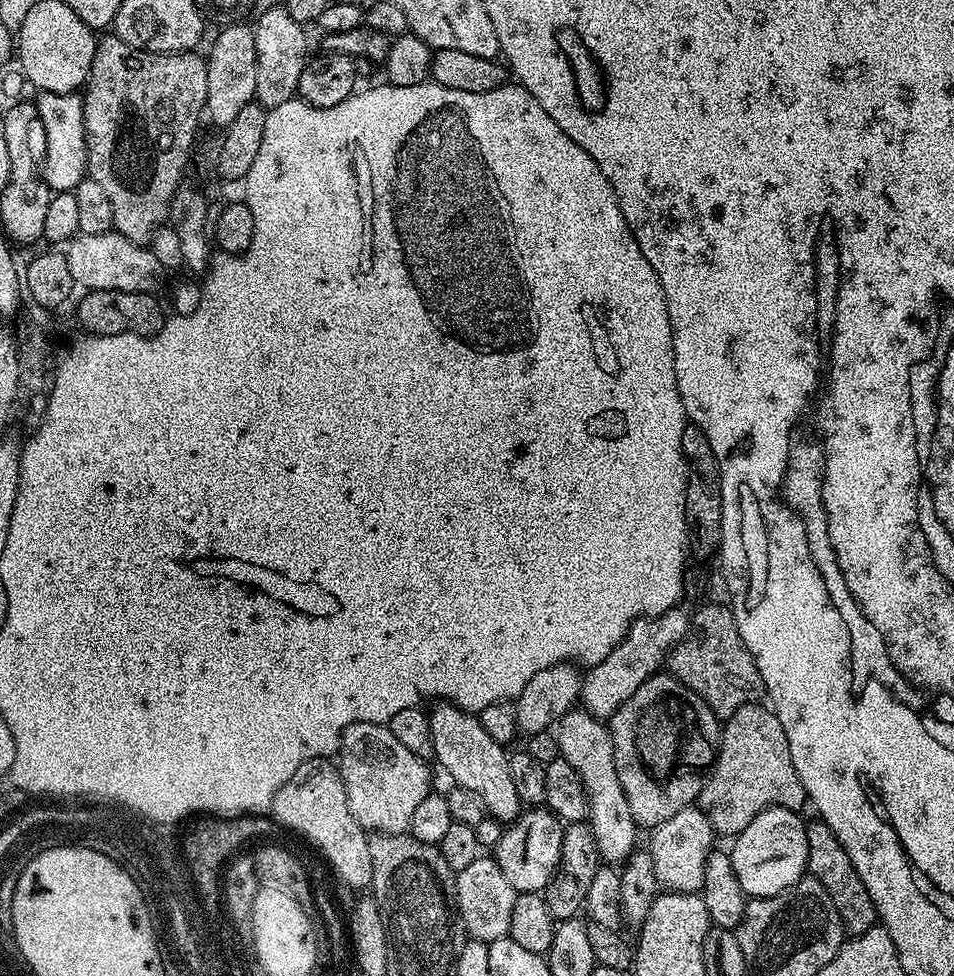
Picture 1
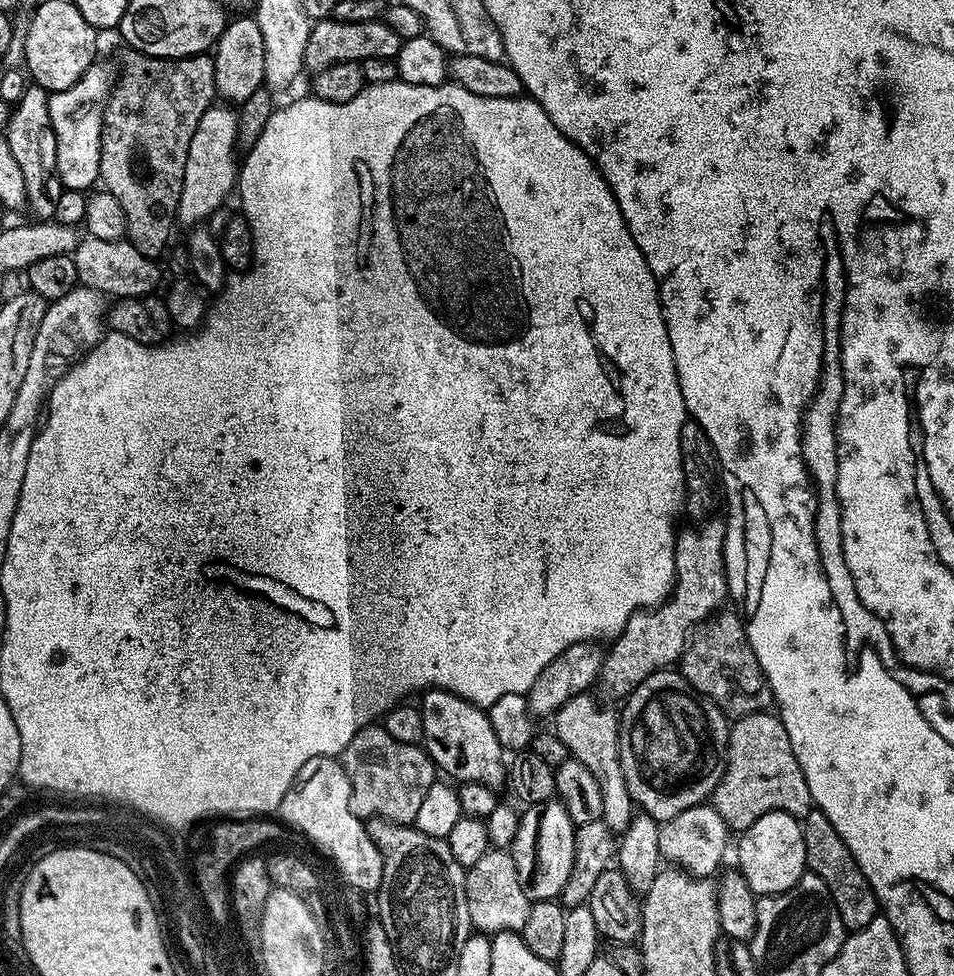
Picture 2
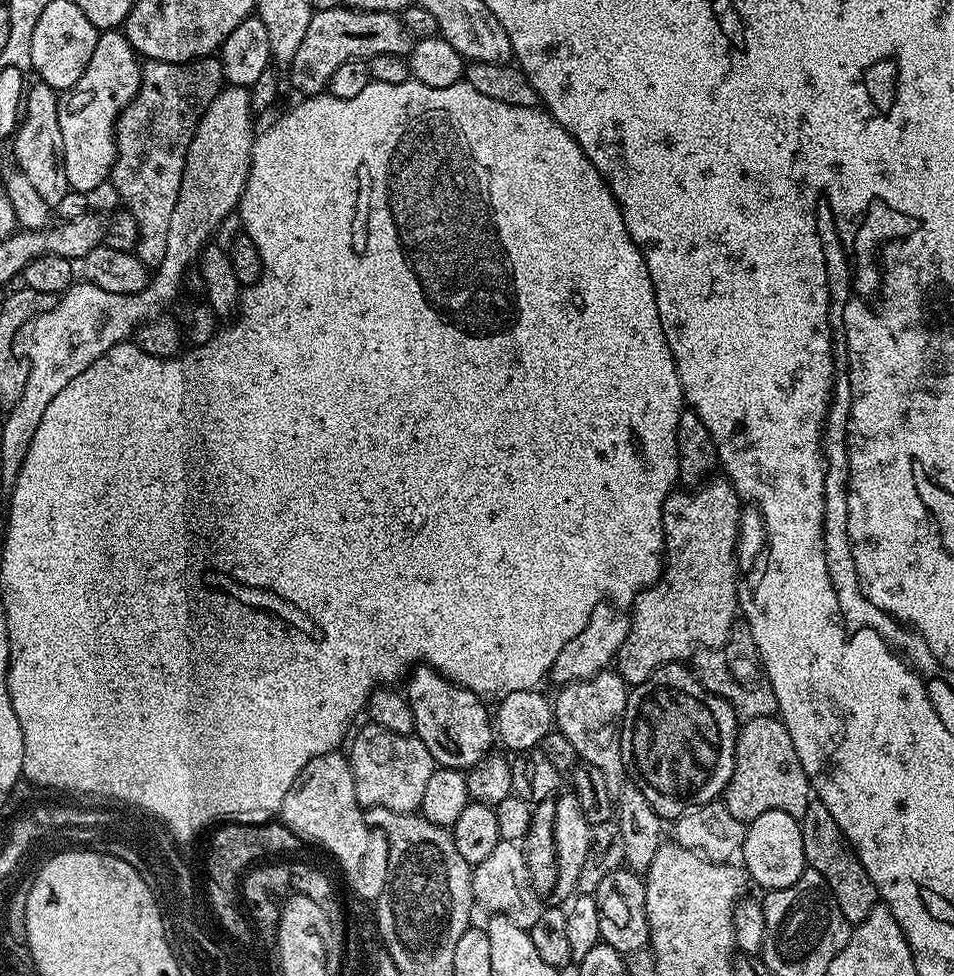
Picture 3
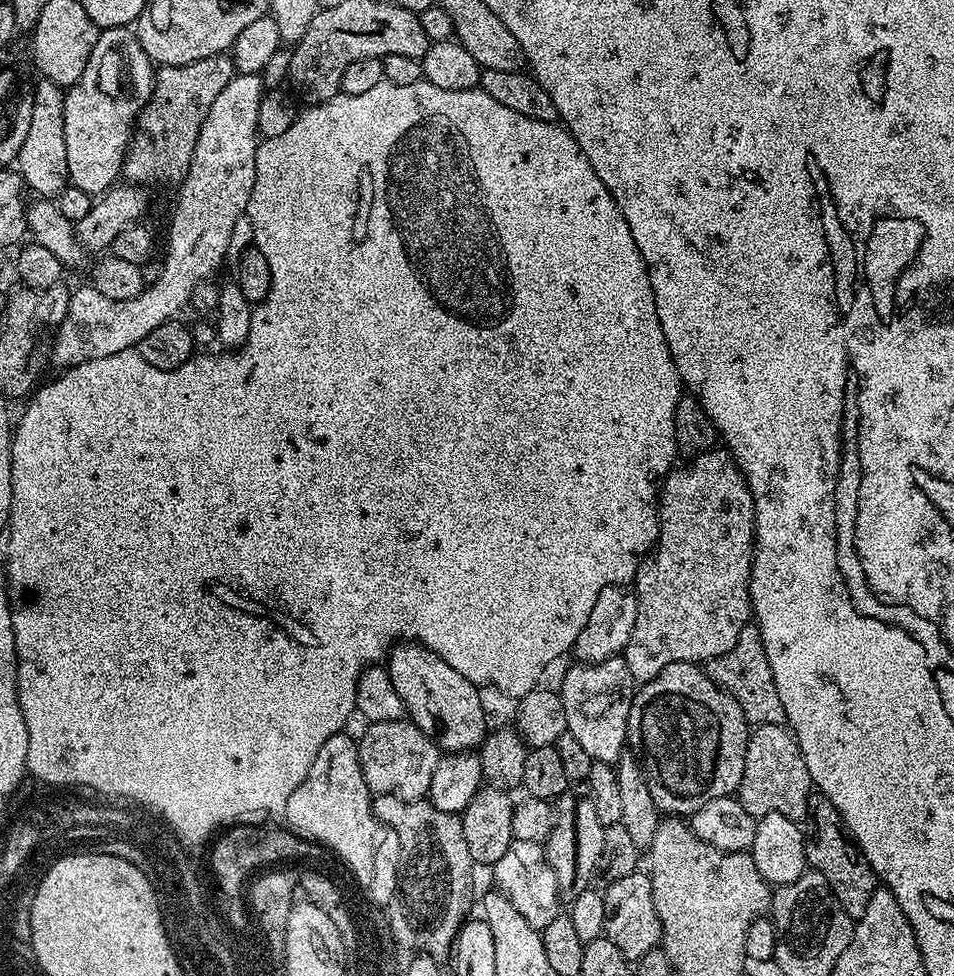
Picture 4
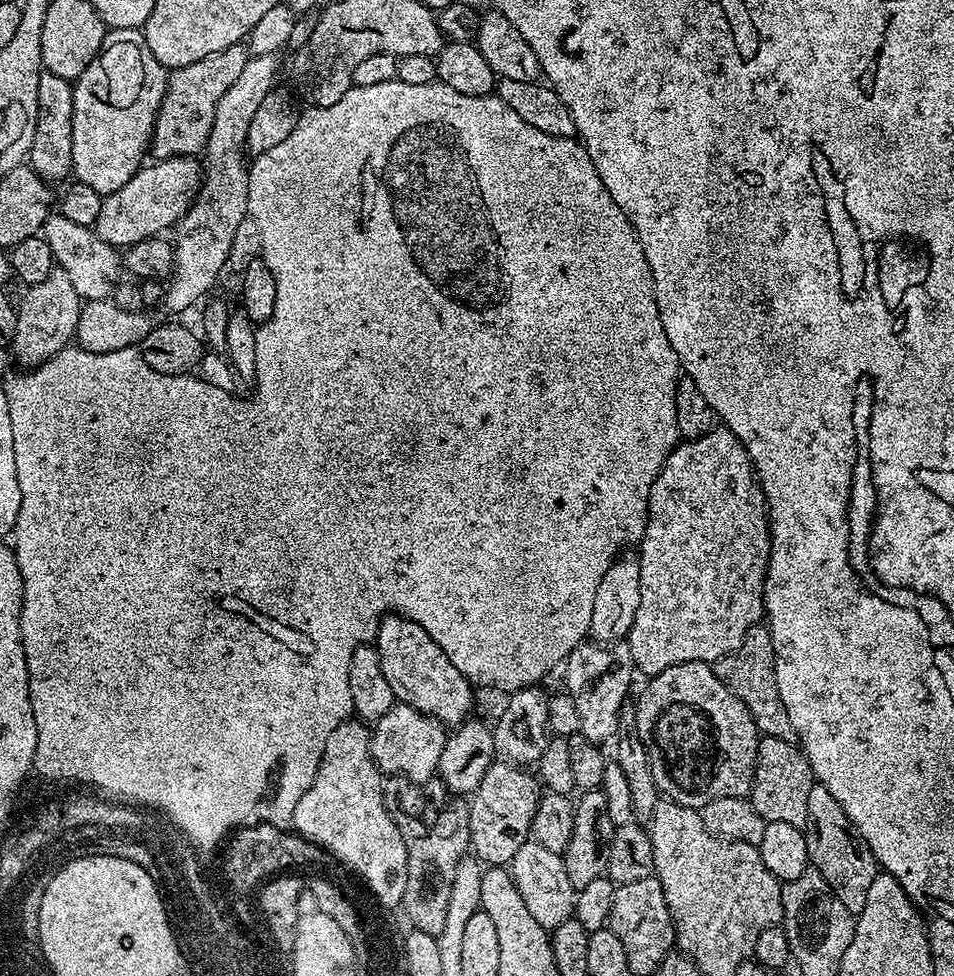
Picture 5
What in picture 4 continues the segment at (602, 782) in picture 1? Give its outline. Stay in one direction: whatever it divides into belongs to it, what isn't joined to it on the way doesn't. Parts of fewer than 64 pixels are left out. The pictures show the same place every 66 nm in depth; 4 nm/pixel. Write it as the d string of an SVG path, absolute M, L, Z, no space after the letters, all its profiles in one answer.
M623 655L611 656L597 664L576 662L573 665L558 685L568 732L582 745L582 750L590 754L593 762L601 760L614 766L626 750L630 706L638 682L630 674Z

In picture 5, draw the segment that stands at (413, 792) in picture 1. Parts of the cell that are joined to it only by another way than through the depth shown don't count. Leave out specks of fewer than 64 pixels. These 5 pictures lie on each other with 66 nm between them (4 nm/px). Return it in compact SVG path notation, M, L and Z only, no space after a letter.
M398 702L389 712L382 714L382 718L374 721L368 741L372 761L381 773L388 776L404 776L416 784L425 784L437 775L436 767L445 739L445 725Z

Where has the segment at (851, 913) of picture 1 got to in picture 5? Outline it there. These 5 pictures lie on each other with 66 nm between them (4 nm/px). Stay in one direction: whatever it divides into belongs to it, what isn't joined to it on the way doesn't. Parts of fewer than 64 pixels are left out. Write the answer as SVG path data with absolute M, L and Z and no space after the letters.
M813 783L806 805L806 822L802 829L806 838L808 863L815 871L826 878L830 890L854 914L859 914L862 906L866 906L866 893L870 890L870 882L878 874L878 865L870 846L858 834L858 830L846 818L846 810L842 810L838 798L826 790L826 786Z

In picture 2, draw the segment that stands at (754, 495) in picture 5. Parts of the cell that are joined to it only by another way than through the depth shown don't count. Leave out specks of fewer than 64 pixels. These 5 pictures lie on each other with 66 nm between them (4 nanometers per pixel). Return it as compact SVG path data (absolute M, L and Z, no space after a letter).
M705 519L697 523L696 528L688 528L679 533L676 538L676 585L667 600L656 605L655 608L635 612L626 622L624 631L611 641L610 647L604 652L604 661L600 667L599 683L612 696L627 698L650 674L661 670L668 670L684 655L690 637L721 607L723 600L729 599L728 579L724 569L724 525L725 521Z

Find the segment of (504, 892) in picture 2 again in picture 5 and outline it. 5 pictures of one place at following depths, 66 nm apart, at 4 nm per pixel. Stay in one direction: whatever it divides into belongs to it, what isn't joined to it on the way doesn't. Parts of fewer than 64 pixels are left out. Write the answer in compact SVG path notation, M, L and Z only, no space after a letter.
M529 838L525 844L518 846L518 852L514 854L510 871L512 882L518 890L518 894L522 896L526 910L530 910L530 914L534 914L534 922L538 922L538 926L551 930L562 926L562 922L573 919L578 889L572 885L566 874L561 853L546 850L546 846Z

